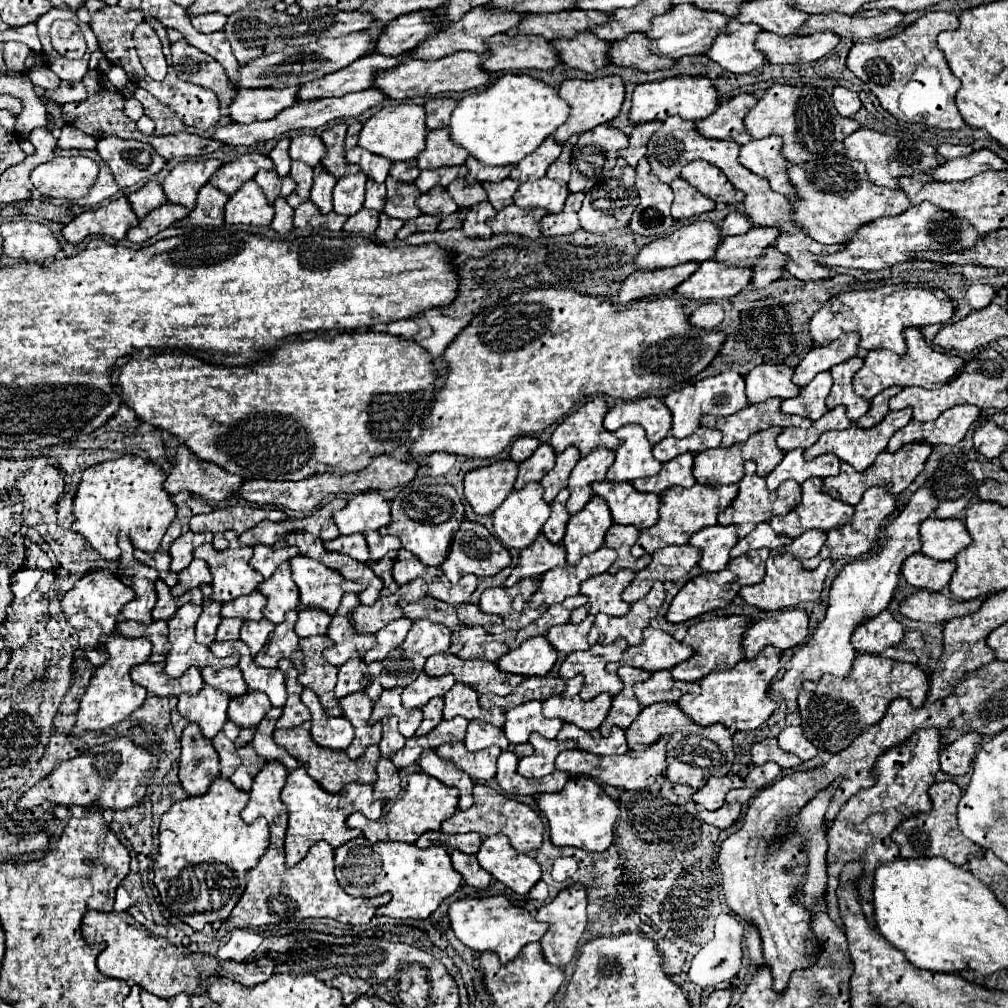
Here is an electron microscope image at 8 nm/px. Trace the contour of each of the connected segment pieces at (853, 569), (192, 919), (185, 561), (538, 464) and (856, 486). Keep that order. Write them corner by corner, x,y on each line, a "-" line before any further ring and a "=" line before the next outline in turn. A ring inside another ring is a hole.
930,485
920,487
910,497
908,505
900,511
900,515
886,527
886,541
880,547
880,551
872,553
872,557
868,557
868,559
848,563
840,571
840,575
834,579
832,589
830,589
830,605
828,605
824,621
818,623
810,641
794,651
792,659
788,661
788,669
774,683
774,689
782,693
786,705
788,705
788,711
796,707
796,697
802,687
802,681
806,681
806,679
818,681
826,673
834,675
834,677
846,677
850,673
852,661
856,657
856,651
850,643
854,627
862,619
874,617
888,607
888,603
898,587
898,577
900,577
904,559
920,551
920,523
932,515
936,505
938,505
938,501
934,499
=
214,779
208,793
198,797
188,797
180,803
174,803
160,823
160,851
154,863
154,885
160,891
164,907
190,925
192,929
204,929
204,925
214,921
224,921
230,917
234,905
244,893
246,873
258,863
262,853
268,849
268,823
264,819
254,821
252,825
244,823
240,813
248,803
248,793
236,789
228,779
=
188,531
182,537
178,537
170,547
170,557
172,557
170,571
180,573
182,569
186,569
192,561
192,551
202,543
212,543
212,533
208,533
208,531
204,531
204,533
=
542,443
530,459
520,463
520,471
518,471
514,489
522,489
530,481
540,481
554,467
554,459
556,455
552,447
548,443
=
848,463
840,465
840,473
836,477
824,479
822,491
838,501
844,501
848,505
856,505
862,497
862,493
870,485
862,485
862,473
852,469

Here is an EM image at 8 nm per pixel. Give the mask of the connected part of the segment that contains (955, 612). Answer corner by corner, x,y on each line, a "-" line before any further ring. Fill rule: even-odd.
918,591
900,605
900,613
914,621
940,623
950,621
954,617
972,615
980,605
982,603
978,601
956,601
944,593

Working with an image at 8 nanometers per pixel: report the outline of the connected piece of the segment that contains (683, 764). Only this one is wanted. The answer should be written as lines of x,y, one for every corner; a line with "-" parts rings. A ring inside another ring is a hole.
654,703
650,707
644,707
640,715
634,719
634,725
626,729
626,741
628,747
634,751
640,751
646,747
646,741
650,741
650,729
670,729
664,733
670,733
668,741
668,753
666,753
666,779
672,783
690,785
694,789
700,789
706,785
710,777
722,777
728,775
732,763
734,763
734,751
732,751
732,735
724,725
696,725
680,713
680,709
674,703
-
660,709
664,709
660,713

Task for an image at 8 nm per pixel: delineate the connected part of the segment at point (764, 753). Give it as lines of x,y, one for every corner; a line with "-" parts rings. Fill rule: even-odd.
768,737
768,739
762,739
762,741
754,743
754,745
752,745
752,761
754,761
756,765
764,765
764,763
768,763
768,761
774,761
774,763
778,763
780,767
788,767
788,769
798,767
798,765
802,763
800,757
794,757
792,753
786,753
786,751
778,745
776,737

